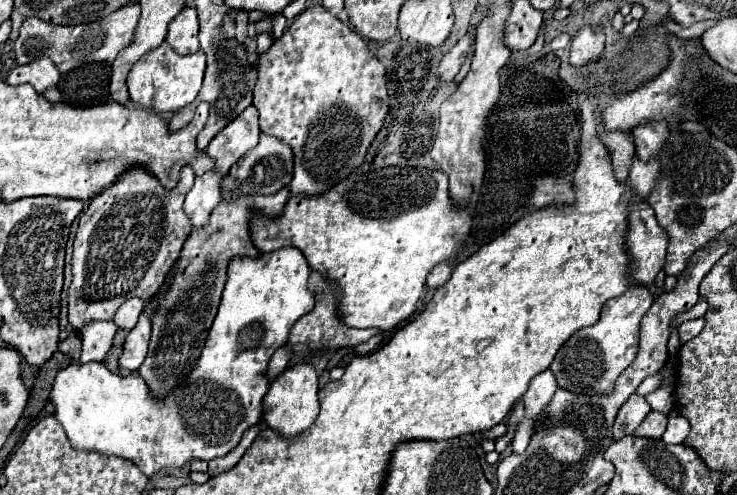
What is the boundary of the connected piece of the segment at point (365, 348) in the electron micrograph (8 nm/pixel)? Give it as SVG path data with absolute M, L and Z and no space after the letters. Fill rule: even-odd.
M372 336L368 342L362 342L362 344L358 344L358 346L354 346L352 350L356 352L356 354L370 354L370 352L374 352L380 344L382 344L382 336Z

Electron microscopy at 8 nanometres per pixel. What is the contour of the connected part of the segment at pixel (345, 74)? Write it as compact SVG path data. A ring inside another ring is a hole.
M314 4L294 18L284 36L274 40L258 58L256 66L260 76L254 88L254 106L260 112L260 128L264 134L284 140L294 150L292 194L322 194L364 162L364 154L388 114L388 86L382 62L370 52L360 34L324 6Z

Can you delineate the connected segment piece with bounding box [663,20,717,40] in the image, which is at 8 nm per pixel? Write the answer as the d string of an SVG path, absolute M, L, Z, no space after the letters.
M703 20L695 23L694 26L683 28L674 21L664 21L663 26L665 26L669 32L675 34L678 38L691 40L699 38L705 30L714 26L716 22L716 20Z

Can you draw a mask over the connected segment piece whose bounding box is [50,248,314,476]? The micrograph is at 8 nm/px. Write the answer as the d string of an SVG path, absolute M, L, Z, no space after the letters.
M280 248L276 252L260 254L258 258L234 258L228 266L226 288L202 354L186 382L180 386L182 390L174 390L164 398L152 396L148 384L138 374L124 378L110 372L102 362L70 364L60 370L54 380L50 400L56 406L54 416L66 430L72 446L132 460L146 476L154 476L164 468L182 468L192 460L208 462L212 458L226 456L238 446L246 430L260 424L262 398L270 386L266 374L268 362L272 354L288 342L294 322L314 306L314 296L306 286L308 276L310 266L298 248Z

